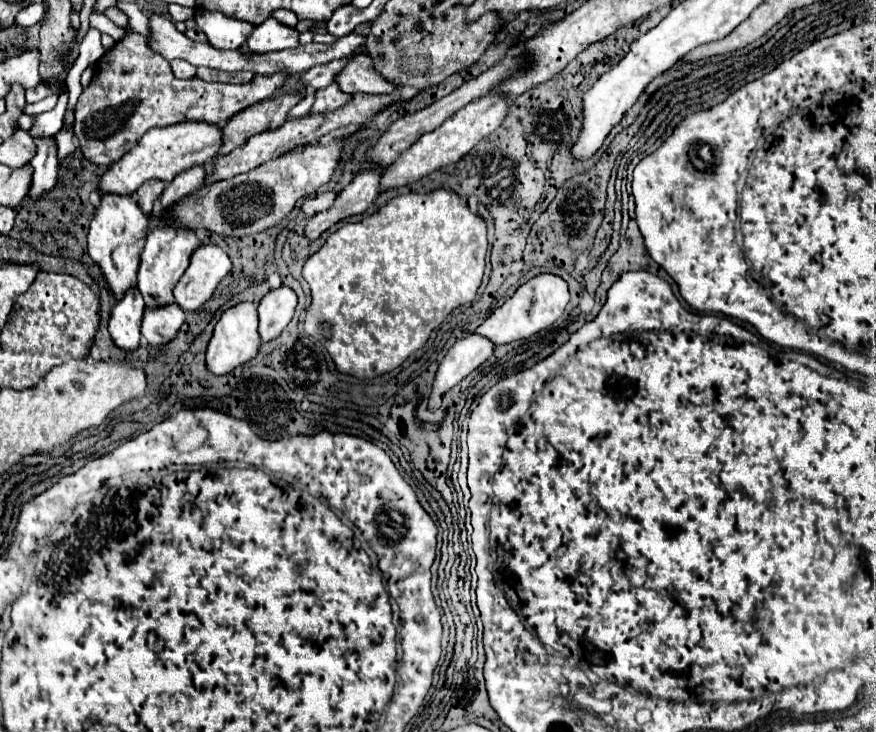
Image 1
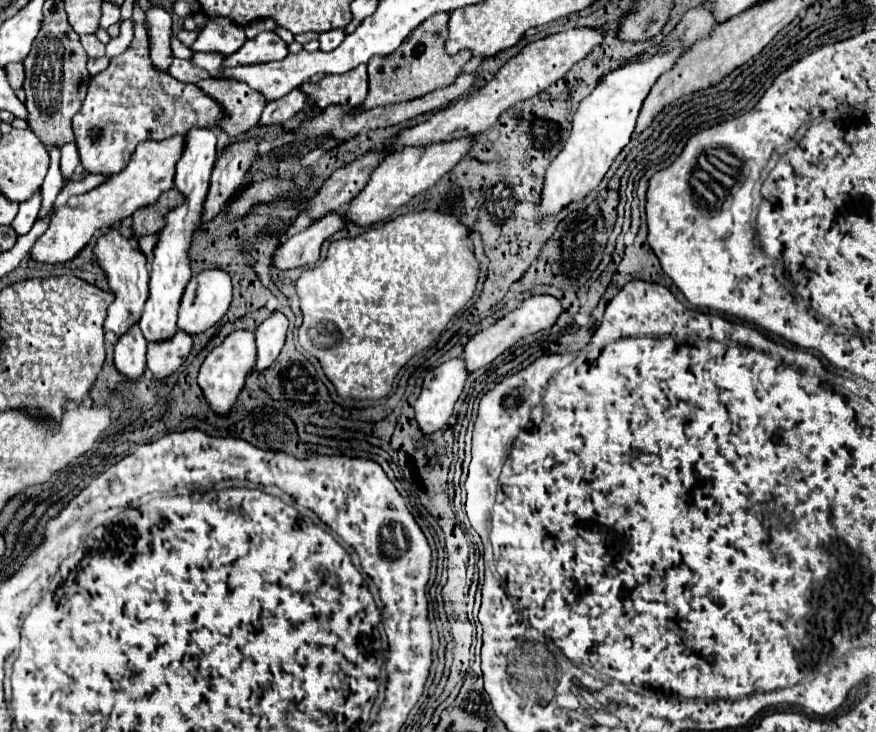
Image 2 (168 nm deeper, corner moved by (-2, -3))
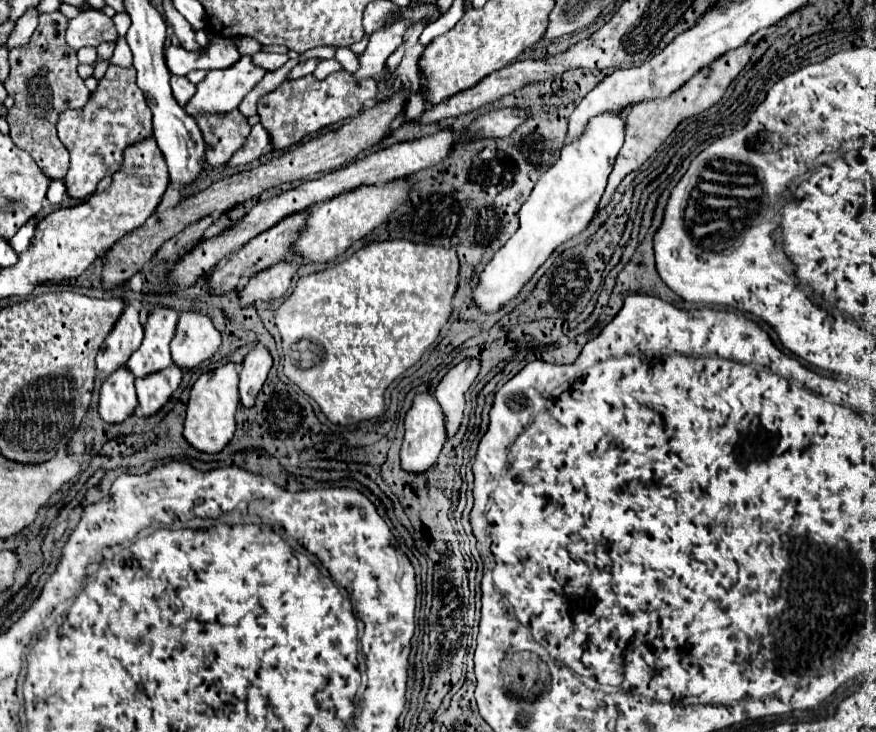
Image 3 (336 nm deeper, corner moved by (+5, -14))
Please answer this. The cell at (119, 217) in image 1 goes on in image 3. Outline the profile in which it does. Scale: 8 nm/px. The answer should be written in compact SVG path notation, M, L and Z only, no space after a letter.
M127 301L121 317L117 319L113 331L109 331L103 347L97 355L97 369L103 377L115 371L119 365L127 363L131 353L141 345L143 327L139 321L139 311Z

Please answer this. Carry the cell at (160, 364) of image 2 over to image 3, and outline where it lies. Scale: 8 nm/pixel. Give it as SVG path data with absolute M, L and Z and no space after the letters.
M173 363L171 367L165 367L155 375L147 375L147 379L137 379L135 387L137 387L141 413L147 417L159 411L179 387L181 377L183 377L183 369L175 367Z

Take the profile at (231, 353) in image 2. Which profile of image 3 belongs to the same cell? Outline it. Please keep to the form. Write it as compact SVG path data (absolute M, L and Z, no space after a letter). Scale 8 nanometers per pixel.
M233 361L223 363L221 367L201 373L201 377L193 383L187 403L187 419L185 419L185 439L199 451L217 453L221 451L233 437L235 431L235 409L239 405L239 371Z

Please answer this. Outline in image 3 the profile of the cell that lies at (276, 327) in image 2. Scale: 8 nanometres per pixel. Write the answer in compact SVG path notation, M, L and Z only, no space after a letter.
M253 347L249 355L243 361L243 369L239 373L239 395L241 395L241 405L251 407L257 393L261 391L269 371L273 367L273 357L267 347Z

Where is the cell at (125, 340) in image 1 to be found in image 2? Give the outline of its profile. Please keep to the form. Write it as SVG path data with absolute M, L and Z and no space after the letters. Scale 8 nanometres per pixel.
M138 326L130 328L114 346L114 368L128 380L138 380L146 370L146 340Z

